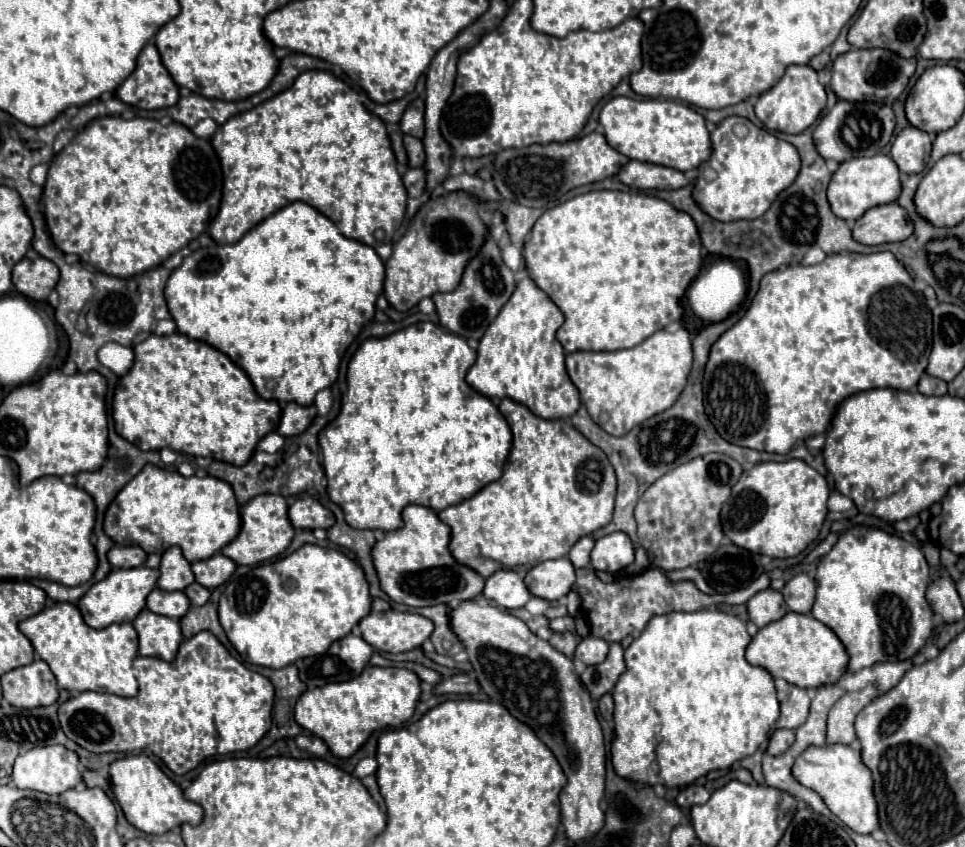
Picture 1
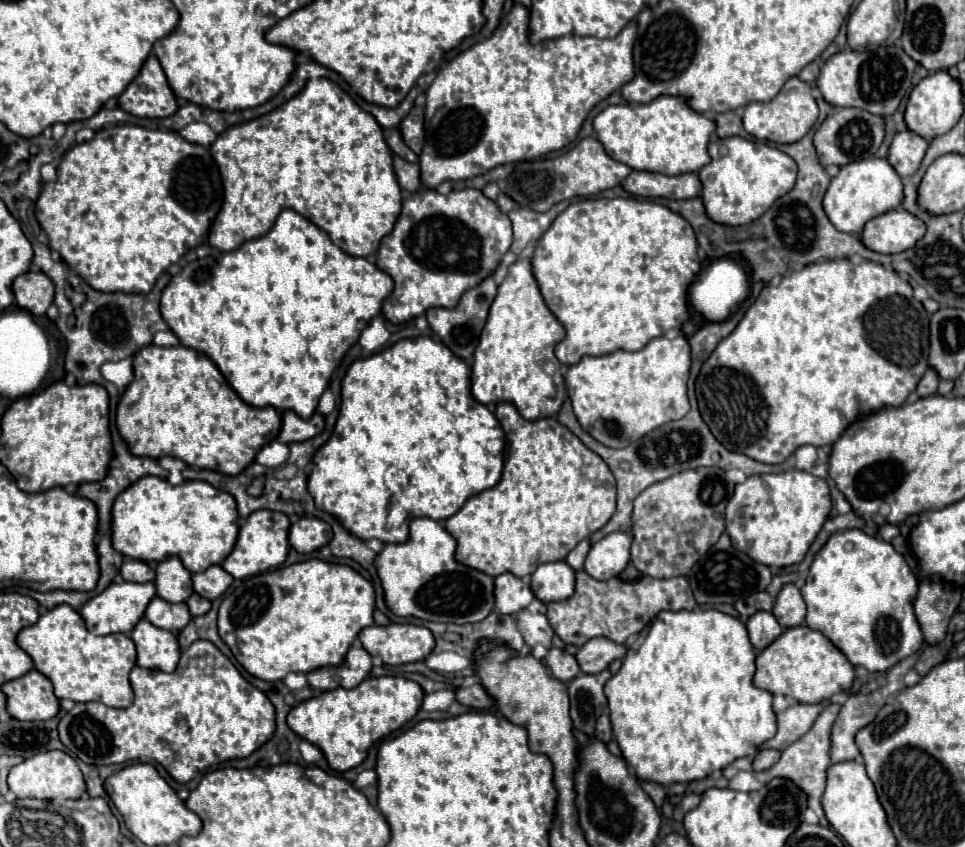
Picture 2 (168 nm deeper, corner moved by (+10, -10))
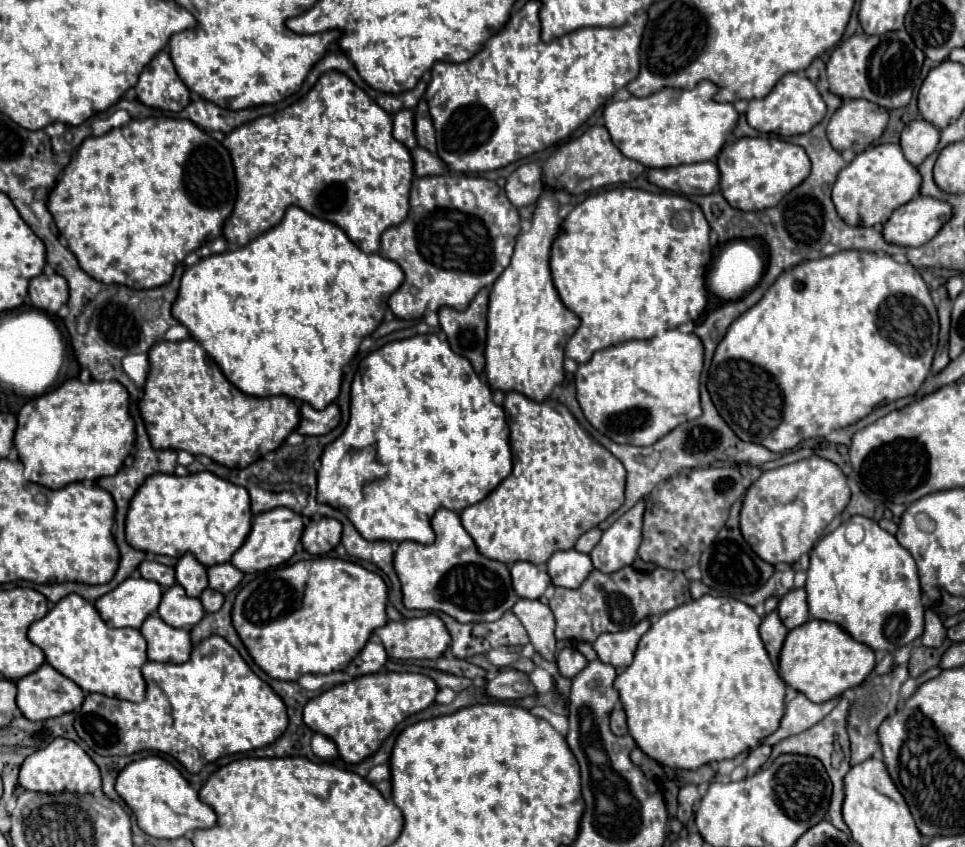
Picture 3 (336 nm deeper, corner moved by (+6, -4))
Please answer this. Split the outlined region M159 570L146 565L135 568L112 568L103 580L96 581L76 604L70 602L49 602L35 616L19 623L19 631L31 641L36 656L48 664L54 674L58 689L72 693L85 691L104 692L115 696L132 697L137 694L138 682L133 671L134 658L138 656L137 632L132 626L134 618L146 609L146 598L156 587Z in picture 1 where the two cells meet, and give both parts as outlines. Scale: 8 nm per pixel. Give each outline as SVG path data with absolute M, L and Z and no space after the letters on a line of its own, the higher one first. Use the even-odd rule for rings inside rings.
M146 565L135 568L112 568L103 580L96 581L76 603L87 626L95 629L106 628L114 623L132 623L141 610L146 609L146 598L156 587L159 570Z
M49 602L38 614L22 620L18 628L31 641L36 656L48 664L58 689L72 693L104 692L121 697L137 694L133 662L138 656L138 637L132 623L91 628L85 624L76 604Z

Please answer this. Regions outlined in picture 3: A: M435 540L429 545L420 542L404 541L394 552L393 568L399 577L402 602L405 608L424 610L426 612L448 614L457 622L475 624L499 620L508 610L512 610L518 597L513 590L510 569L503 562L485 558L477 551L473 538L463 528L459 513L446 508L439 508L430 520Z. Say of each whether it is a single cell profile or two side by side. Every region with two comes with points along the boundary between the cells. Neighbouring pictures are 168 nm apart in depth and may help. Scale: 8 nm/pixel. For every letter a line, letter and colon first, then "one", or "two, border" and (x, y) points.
A: one

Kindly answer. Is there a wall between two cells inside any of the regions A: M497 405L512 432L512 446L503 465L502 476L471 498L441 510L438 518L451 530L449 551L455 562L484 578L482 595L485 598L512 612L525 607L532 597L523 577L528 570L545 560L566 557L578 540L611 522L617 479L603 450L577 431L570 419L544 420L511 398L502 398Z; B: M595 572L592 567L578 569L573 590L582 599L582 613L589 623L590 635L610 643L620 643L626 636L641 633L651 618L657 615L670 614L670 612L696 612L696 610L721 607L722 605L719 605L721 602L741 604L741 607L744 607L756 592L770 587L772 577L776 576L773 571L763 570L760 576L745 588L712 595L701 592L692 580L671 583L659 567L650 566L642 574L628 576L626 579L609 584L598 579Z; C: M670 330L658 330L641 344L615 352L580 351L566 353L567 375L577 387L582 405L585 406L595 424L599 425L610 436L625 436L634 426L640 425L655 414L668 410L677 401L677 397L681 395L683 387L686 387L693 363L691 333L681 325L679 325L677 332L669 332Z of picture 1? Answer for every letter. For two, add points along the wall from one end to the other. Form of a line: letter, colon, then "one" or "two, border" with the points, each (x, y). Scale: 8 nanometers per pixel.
A: two, border (522, 576), (515, 569), (501, 567), (484, 579)
B: one
C: one

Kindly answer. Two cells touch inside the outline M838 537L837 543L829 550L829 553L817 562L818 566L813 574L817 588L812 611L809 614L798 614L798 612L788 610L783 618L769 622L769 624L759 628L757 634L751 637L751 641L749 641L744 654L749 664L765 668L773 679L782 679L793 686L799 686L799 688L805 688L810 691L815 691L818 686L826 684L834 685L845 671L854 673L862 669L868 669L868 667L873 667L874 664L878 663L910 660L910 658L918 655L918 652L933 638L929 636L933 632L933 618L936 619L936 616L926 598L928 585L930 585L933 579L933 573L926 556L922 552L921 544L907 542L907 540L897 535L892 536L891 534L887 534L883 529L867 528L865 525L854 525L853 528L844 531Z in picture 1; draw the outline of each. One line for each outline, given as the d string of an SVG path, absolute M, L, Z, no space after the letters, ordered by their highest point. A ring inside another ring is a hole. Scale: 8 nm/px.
M854 525L838 536L837 543L823 558L813 574L817 588L815 603L810 612L815 619L831 628L846 648L849 663L846 672L854 673L883 662L910 660L931 640L933 618L936 619L926 598L928 585L933 579L921 544L907 542L883 529Z
M790 610L783 618L759 628L751 637L744 656L752 666L765 668L773 679L782 679L810 691L815 691L818 686L834 685L849 663L846 648L831 628L811 613L798 614Z

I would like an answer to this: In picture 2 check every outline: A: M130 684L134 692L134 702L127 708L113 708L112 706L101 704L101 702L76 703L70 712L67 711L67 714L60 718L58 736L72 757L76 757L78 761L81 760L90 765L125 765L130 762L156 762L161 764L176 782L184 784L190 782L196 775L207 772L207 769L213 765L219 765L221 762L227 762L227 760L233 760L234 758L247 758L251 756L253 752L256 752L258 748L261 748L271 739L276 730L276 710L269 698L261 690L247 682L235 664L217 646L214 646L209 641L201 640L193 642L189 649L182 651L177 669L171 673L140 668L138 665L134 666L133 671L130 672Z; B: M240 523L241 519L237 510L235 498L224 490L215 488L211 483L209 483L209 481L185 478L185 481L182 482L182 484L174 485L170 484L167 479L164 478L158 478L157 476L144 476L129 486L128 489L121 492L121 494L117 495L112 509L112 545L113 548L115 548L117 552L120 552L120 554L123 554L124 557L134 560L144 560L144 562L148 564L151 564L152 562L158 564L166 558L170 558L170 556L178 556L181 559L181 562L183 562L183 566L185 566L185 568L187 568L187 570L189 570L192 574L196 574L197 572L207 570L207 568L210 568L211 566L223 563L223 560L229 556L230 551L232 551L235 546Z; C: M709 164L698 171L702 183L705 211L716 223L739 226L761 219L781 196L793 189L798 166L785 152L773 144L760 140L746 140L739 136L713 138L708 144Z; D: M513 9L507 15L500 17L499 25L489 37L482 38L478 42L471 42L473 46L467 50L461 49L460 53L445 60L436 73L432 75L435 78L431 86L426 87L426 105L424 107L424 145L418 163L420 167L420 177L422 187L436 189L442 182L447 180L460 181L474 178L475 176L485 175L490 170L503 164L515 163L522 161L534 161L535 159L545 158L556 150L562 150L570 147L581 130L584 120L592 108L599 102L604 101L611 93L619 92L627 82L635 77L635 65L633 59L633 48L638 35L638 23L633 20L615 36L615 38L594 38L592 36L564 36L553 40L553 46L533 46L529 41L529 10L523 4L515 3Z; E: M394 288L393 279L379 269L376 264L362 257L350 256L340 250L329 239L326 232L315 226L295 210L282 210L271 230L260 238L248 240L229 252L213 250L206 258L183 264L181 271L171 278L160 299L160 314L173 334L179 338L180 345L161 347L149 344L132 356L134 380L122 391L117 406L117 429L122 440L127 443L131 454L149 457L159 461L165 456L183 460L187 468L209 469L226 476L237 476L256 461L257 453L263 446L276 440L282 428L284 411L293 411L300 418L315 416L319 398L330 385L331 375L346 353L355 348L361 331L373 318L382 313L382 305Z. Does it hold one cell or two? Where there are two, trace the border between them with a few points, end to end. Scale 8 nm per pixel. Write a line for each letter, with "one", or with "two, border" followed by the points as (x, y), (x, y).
A: one
B: one
C: one
D: one
E: two, border (180, 345), (204, 353), (221, 372), (228, 385), (250, 405), (270, 405), (282, 412)

